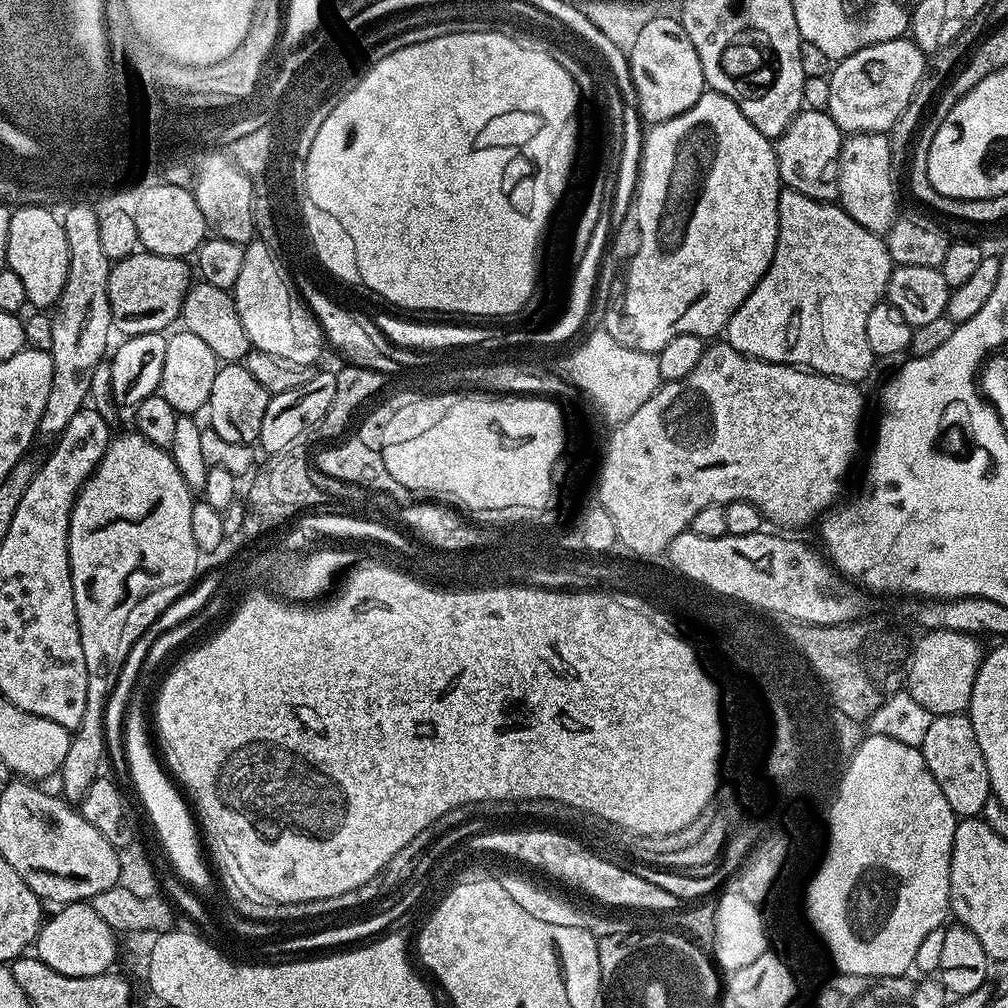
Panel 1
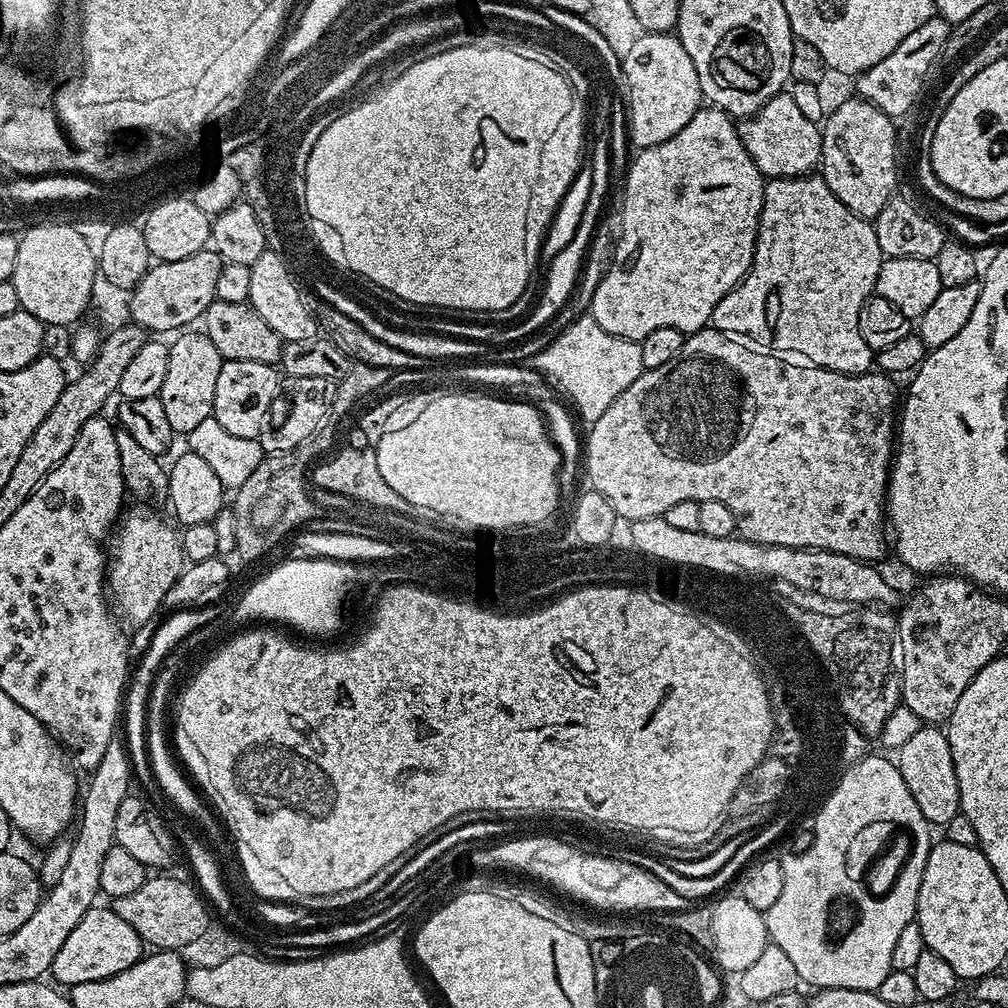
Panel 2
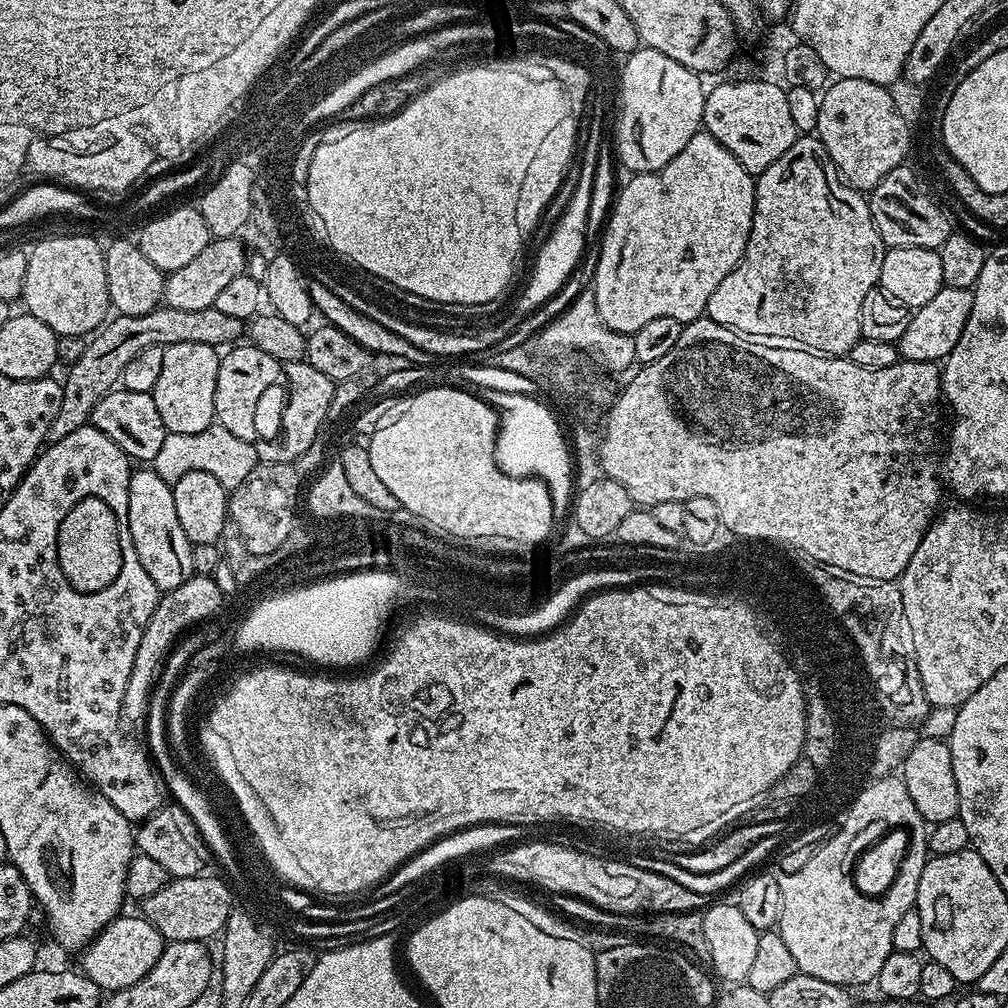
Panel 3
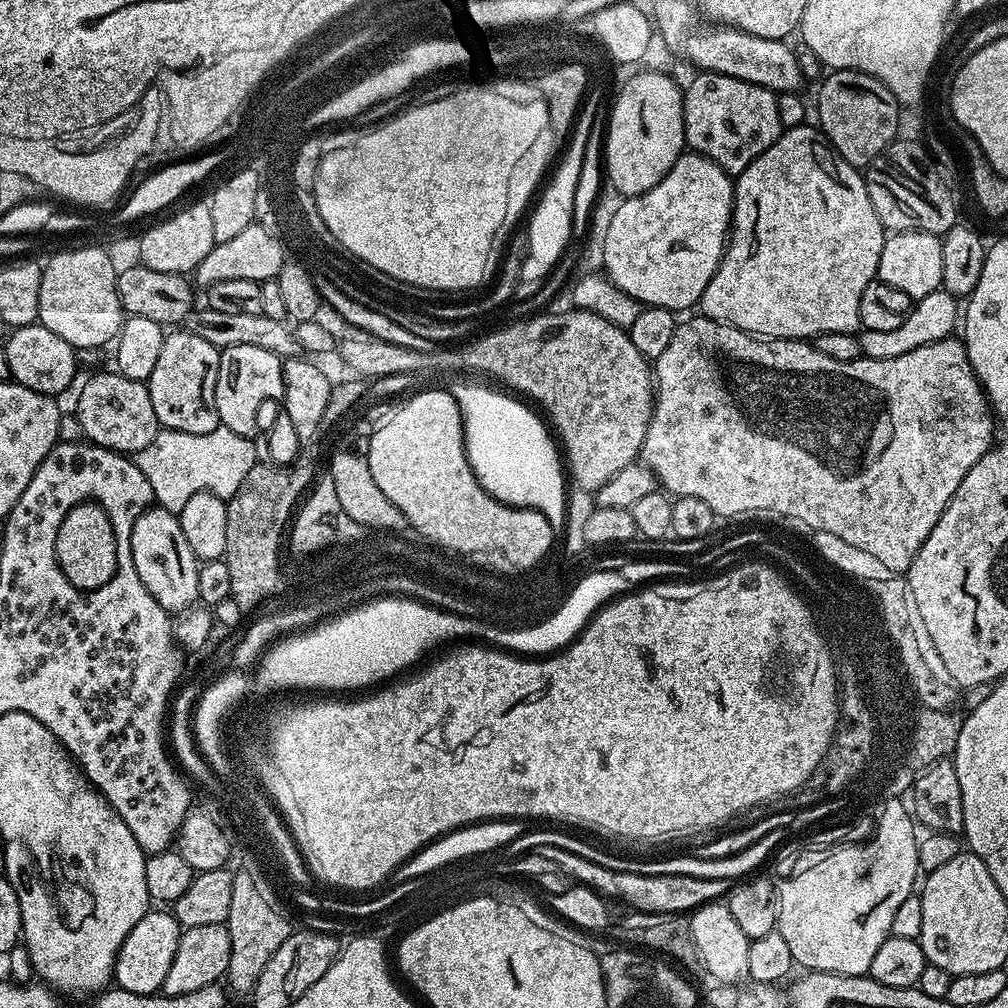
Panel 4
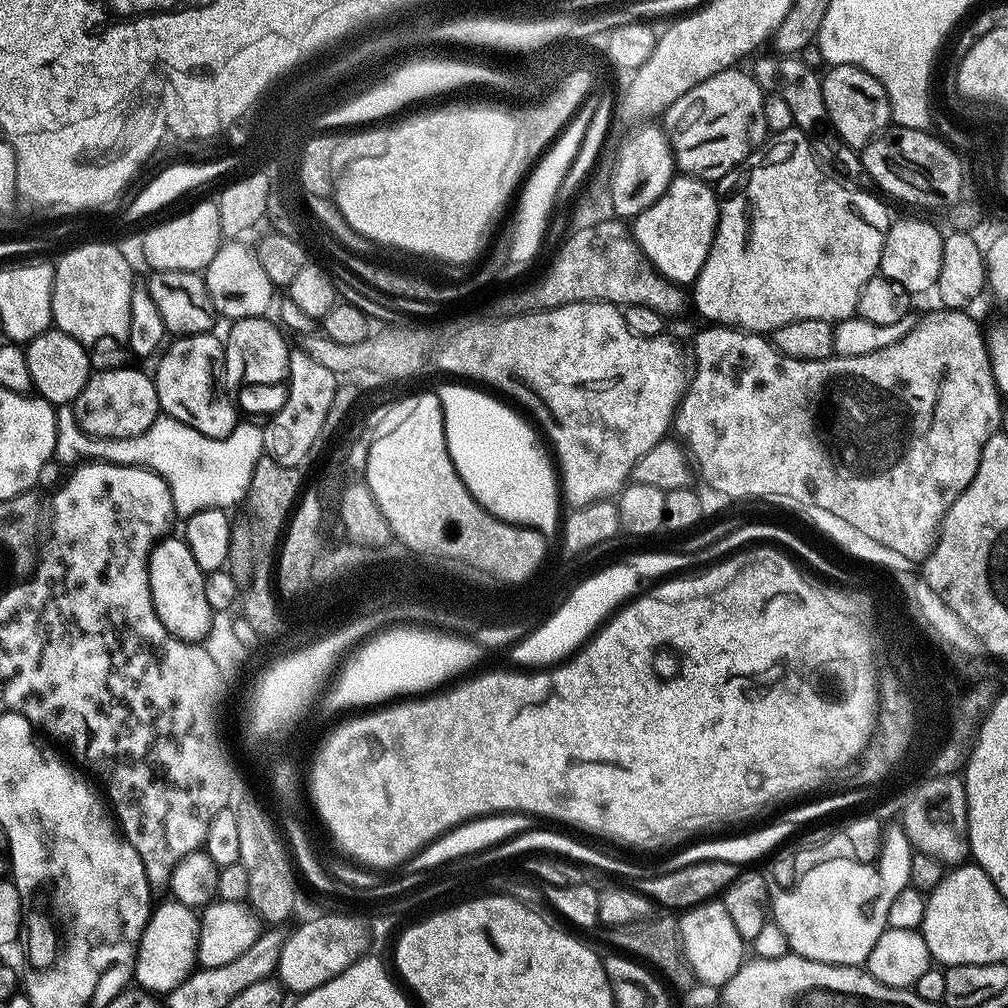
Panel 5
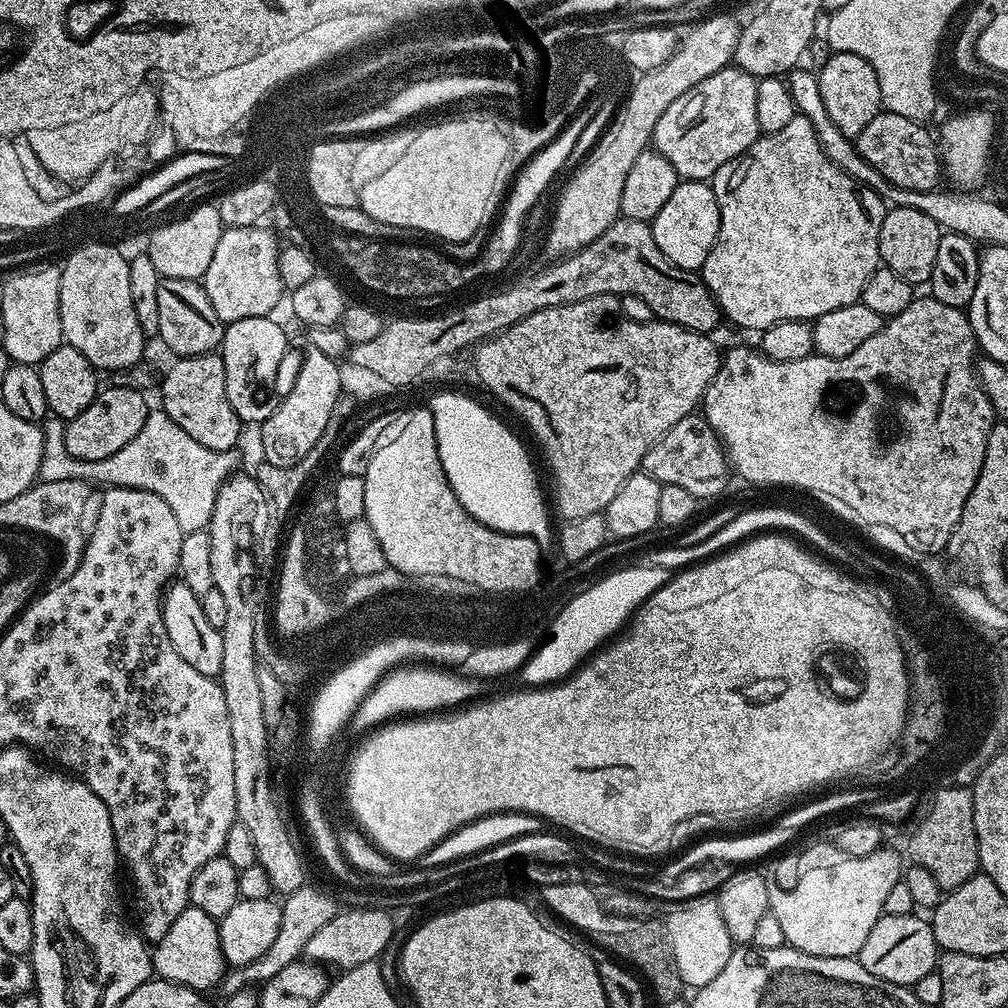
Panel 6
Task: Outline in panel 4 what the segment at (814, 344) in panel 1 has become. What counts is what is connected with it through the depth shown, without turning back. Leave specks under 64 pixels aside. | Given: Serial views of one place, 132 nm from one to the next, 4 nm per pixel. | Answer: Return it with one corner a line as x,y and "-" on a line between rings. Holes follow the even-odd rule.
770,146
746,170
735,177
732,190
732,222
730,235
726,241
724,256
720,259
714,278
706,286
698,305
699,311
708,320
717,320
719,324
728,324
732,328
740,328
757,338
779,338
782,340
802,340
815,338
822,334
835,332
855,333
861,327
860,303
862,290
877,279
876,271
882,254
882,246
886,239
886,226
880,220
877,205
870,198
868,186
861,169
843,160
835,148
829,152
780,152
780,148

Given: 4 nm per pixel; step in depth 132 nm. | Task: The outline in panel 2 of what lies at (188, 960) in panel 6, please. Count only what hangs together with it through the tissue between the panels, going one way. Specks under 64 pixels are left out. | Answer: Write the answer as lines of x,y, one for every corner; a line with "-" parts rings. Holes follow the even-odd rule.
93,906
84,915
82,922
74,926
70,938
62,942
62,950
58,950
58,958
54,958
50,973
51,979
57,985
71,986
82,982
105,980
114,974
122,974
122,970
130,970
130,966
140,961
142,941
134,926
118,918
118,914
113,912
111,907
100,907

